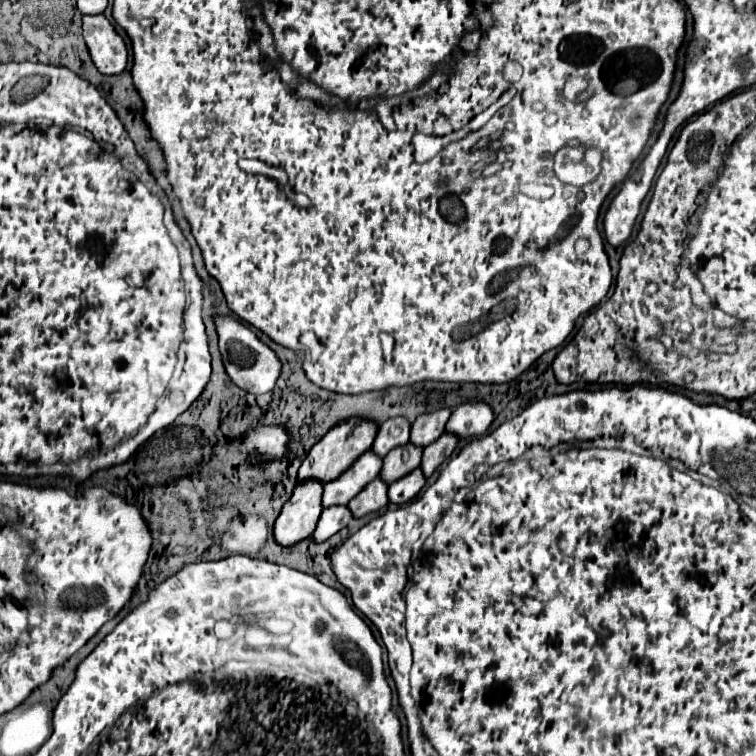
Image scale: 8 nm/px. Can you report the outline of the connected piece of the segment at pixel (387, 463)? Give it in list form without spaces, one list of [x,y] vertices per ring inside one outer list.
[[[407,444],[407,448],[395,448],[391,450],[385,458],[383,458],[383,468],[381,468],[381,480],[385,484],[391,484],[403,476],[407,476],[409,472],[413,472],[415,468],[419,468],[421,464],[421,448],[415,448],[411,444]]]

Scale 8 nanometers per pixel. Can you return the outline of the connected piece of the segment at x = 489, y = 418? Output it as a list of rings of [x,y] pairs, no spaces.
[[[485,402],[463,404],[451,414],[445,432],[455,434],[457,438],[473,438],[485,434],[491,422],[493,422],[493,410]]]

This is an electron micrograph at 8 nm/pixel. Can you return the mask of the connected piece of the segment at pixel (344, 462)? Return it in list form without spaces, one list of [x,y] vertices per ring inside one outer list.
[[[353,418],[353,420],[345,420],[341,424],[337,424],[329,434],[325,434],[307,454],[307,458],[303,460],[301,468],[299,468],[299,480],[317,480],[321,484],[333,482],[337,480],[363,452],[367,452],[375,440],[377,434],[377,424],[369,422],[369,420],[361,420],[361,418]]]

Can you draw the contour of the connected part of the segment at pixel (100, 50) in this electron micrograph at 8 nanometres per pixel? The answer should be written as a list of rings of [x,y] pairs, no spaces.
[[[103,14],[83,16],[83,38],[91,60],[101,74],[115,76],[125,70],[127,46]]]

